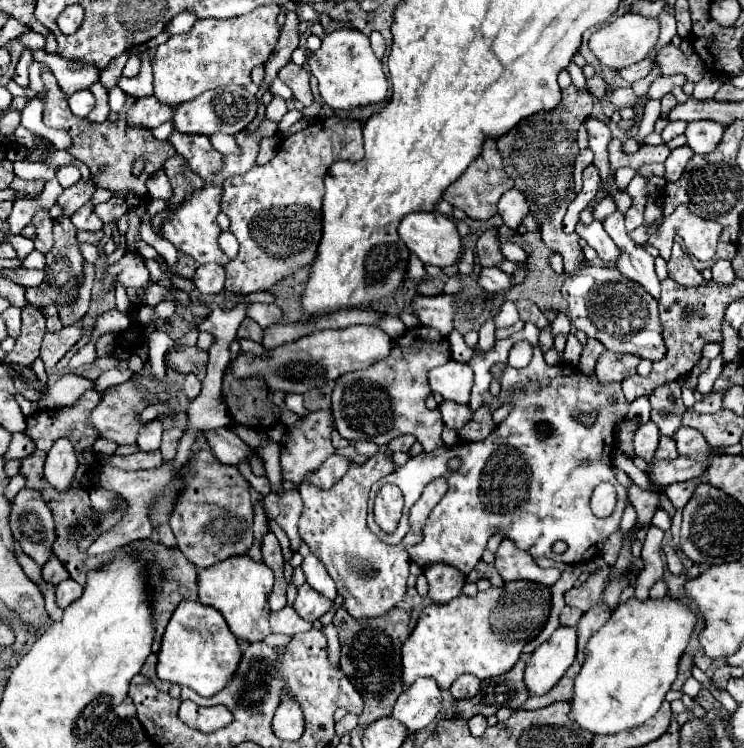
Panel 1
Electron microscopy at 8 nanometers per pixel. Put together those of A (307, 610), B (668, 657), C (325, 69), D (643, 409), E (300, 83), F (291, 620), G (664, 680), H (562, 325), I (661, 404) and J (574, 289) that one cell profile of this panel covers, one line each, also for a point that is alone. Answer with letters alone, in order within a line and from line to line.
A
B G
C
D
E
F
H
I
J

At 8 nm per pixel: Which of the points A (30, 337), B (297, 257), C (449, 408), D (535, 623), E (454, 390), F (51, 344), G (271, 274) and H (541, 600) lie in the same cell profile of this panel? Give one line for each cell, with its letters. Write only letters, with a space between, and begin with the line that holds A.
A
B G
C
D H
E
F

